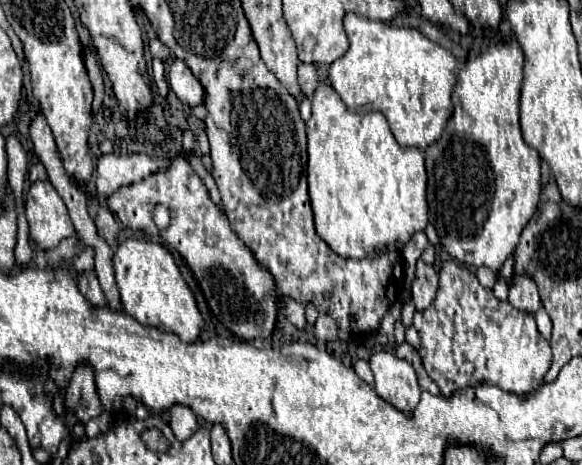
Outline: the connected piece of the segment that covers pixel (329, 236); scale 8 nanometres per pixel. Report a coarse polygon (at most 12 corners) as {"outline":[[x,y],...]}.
{"outline":[[319,83],[315,229],[337,255],[401,251],[428,224],[423,153]]}

